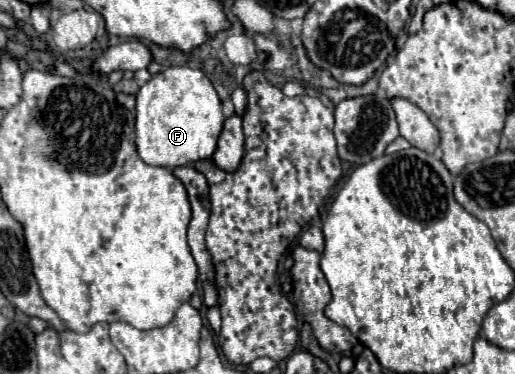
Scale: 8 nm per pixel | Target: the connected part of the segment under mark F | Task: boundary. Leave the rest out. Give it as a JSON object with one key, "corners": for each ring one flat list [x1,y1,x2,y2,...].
{"corners":[[170,66,156,73,136,93,136,149,148,165,174,169,198,159,210,159,222,123,224,113,218,93,200,69]]}

